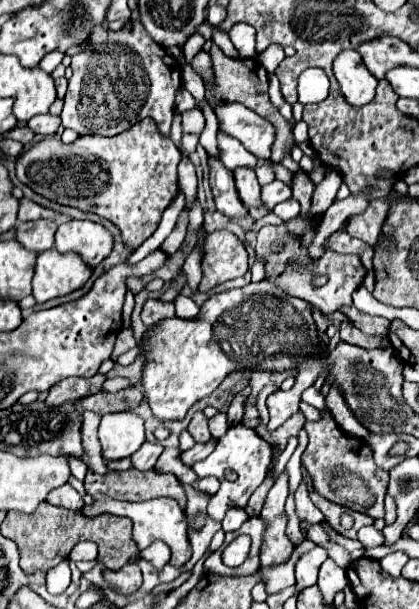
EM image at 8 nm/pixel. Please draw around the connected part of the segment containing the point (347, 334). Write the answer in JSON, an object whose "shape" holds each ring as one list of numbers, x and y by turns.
{"shape":[[351,322,341,324,341,340,347,344,355,344,361,348,375,348,375,344,381,344,379,336,367,336,359,328,355,328]]}

